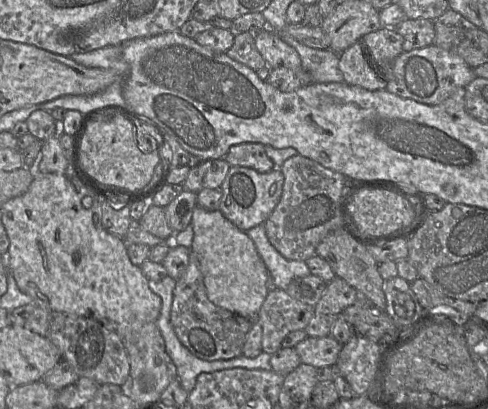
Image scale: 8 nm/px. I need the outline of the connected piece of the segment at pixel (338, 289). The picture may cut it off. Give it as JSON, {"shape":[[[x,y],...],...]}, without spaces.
{"shape":[[[335,277],[328,283],[322,297],[315,305],[315,312],[316,314],[341,315],[359,297],[360,294],[355,288],[345,280]]]}

